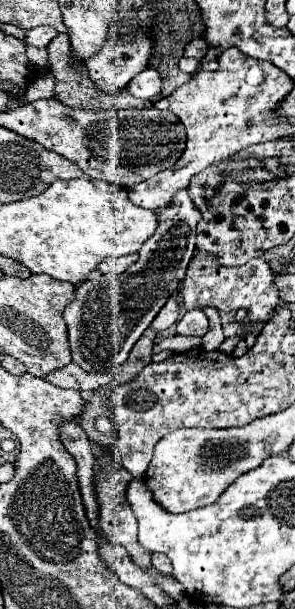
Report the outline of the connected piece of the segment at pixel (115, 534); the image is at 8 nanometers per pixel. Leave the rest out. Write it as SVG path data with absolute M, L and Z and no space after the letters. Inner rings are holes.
M120 468L120 472L110 480L102 480L96 474L96 494L100 502L100 528L112 544L124 546L130 556L148 558L150 552L144 550L136 538L138 532L136 516L124 498L126 484L130 480L132 476L126 472L126 468Z

